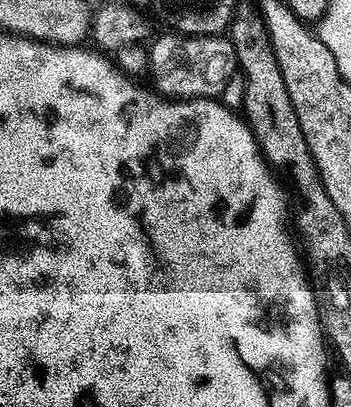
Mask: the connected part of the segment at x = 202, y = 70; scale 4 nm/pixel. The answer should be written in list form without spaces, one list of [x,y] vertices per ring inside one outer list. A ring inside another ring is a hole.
[[[166,33],[152,46],[149,54],[149,78],[154,84],[154,90],[164,98],[170,99],[209,99],[222,96],[227,81],[237,71],[238,59],[235,55],[235,47],[230,38],[226,36],[182,36],[178,33]]]

